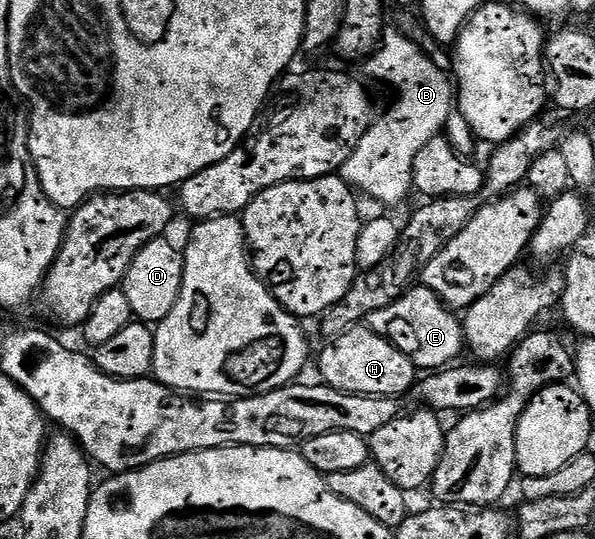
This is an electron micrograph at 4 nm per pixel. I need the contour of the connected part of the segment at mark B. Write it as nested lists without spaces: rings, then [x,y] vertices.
[[[395,28],[384,33],[362,66],[373,81],[384,82],[396,90],[395,103],[368,126],[365,136],[361,136],[357,148],[343,165],[341,177],[360,195],[368,194],[387,206],[395,206],[406,200],[407,193],[412,193],[411,173],[417,152],[429,140],[444,133],[447,118],[453,112],[453,82],[422,53],[419,44]]]

